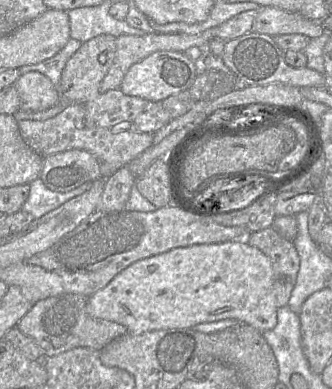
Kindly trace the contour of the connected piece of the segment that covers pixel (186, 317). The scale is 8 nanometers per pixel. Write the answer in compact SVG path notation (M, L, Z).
M245 239L178 247L138 260L91 295L86 310L94 318L124 325L135 335L223 319L237 319L260 332L277 324L271 262Z

